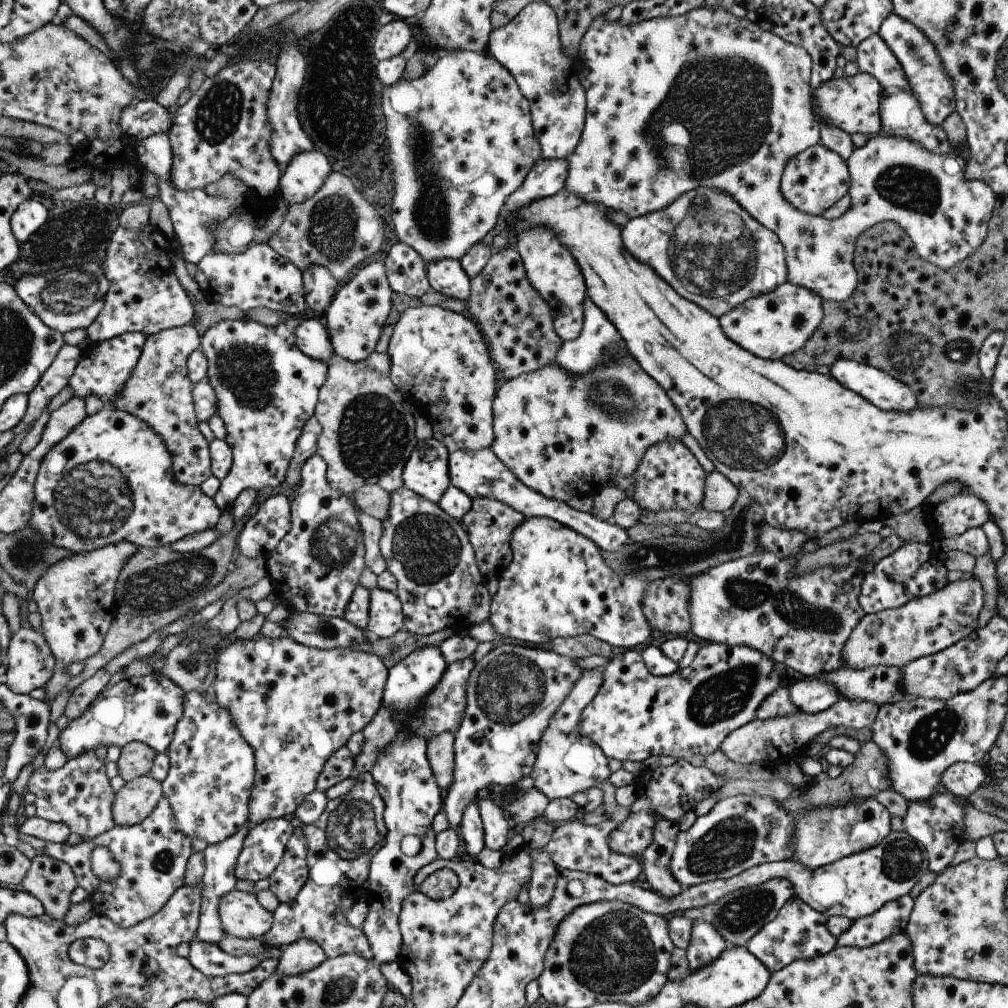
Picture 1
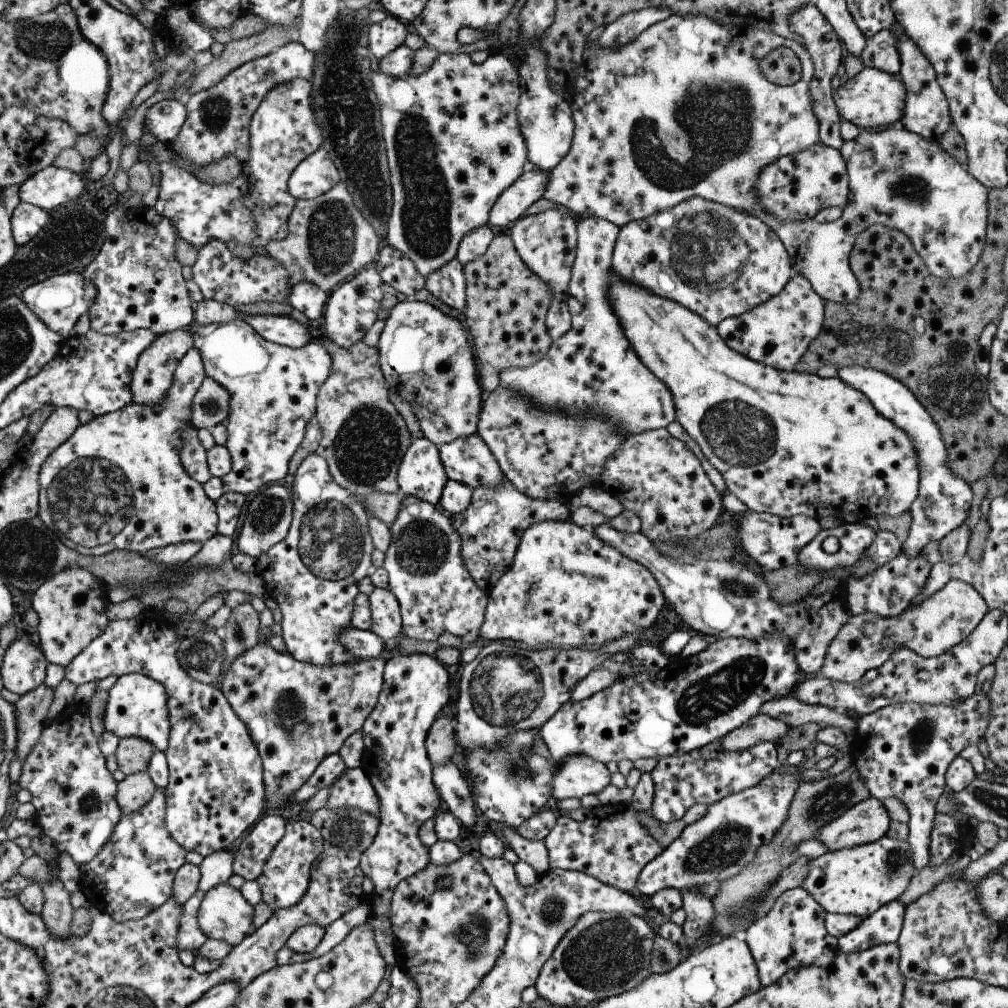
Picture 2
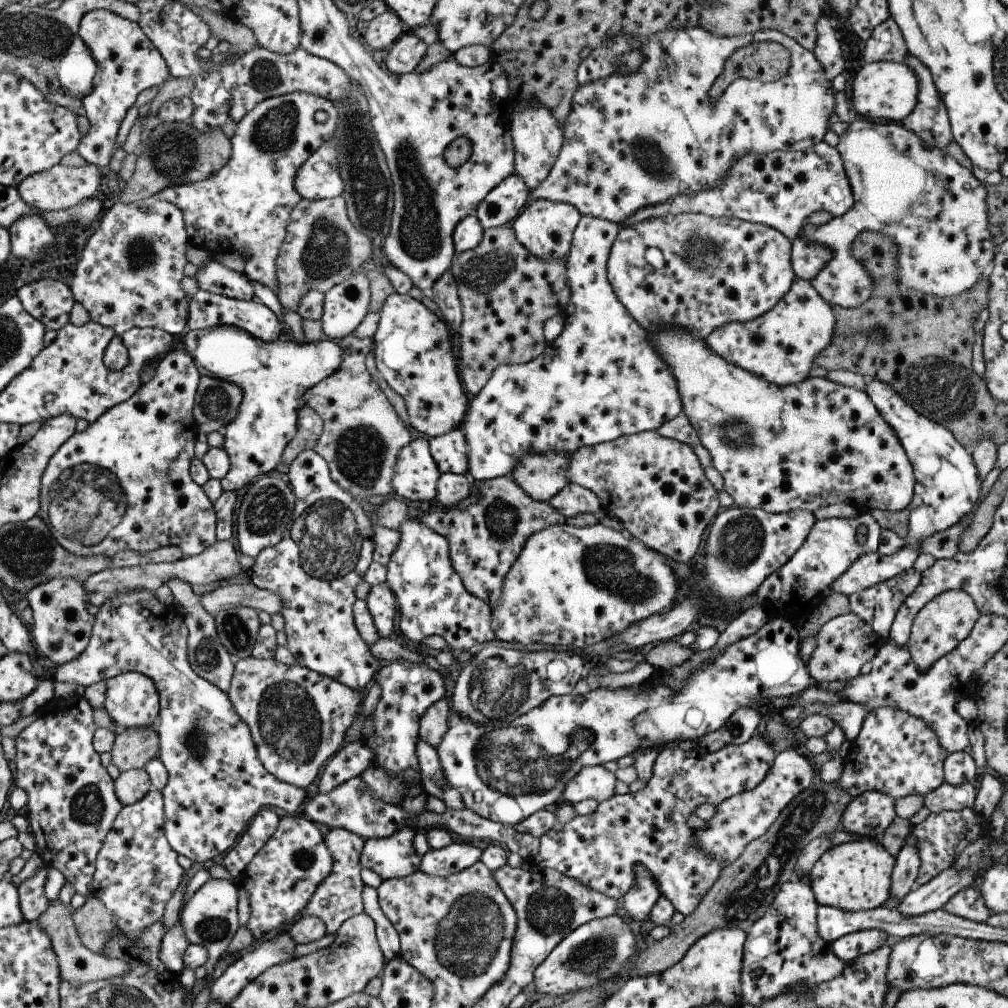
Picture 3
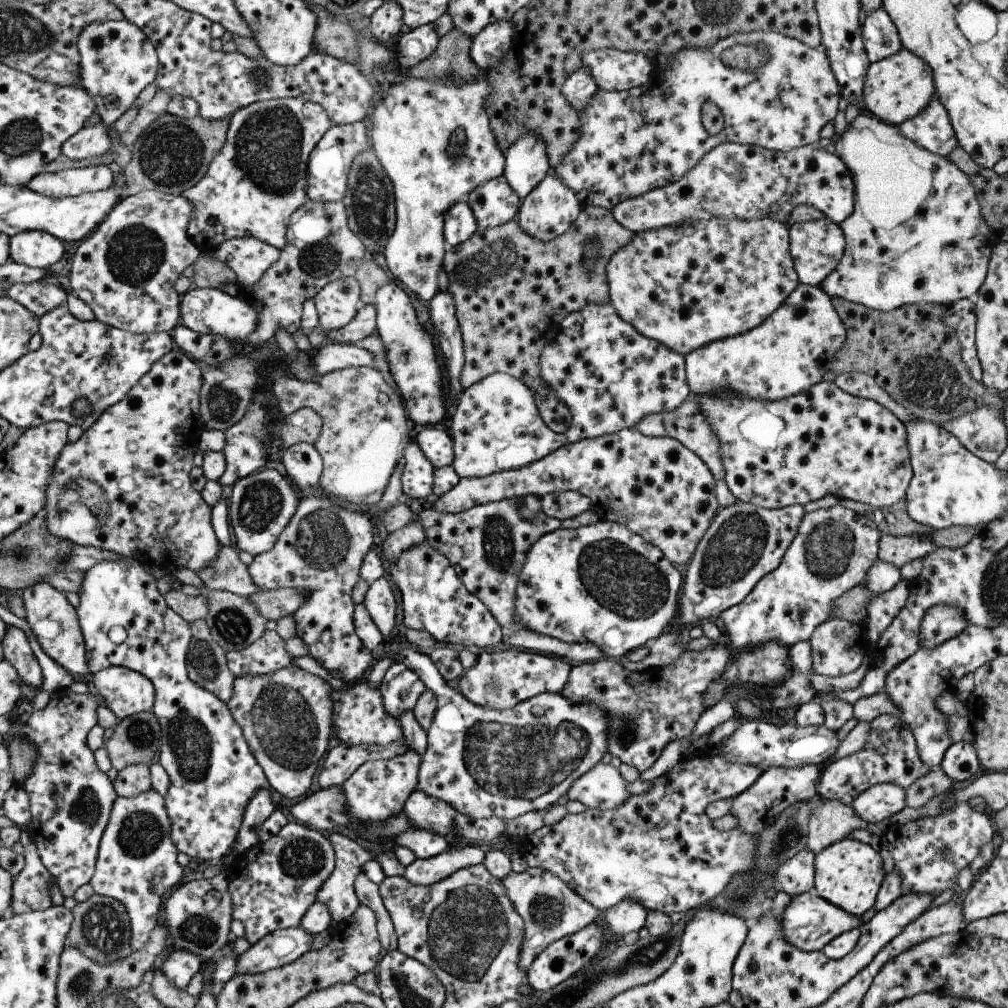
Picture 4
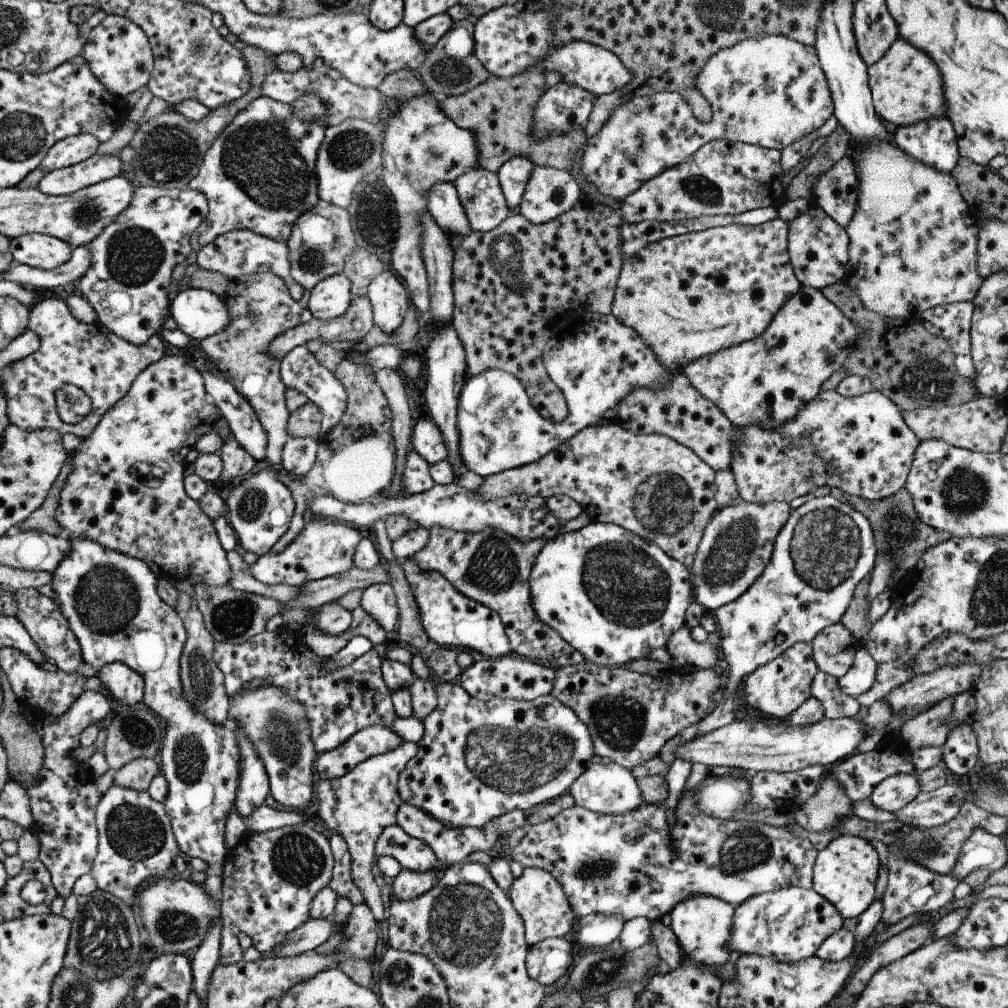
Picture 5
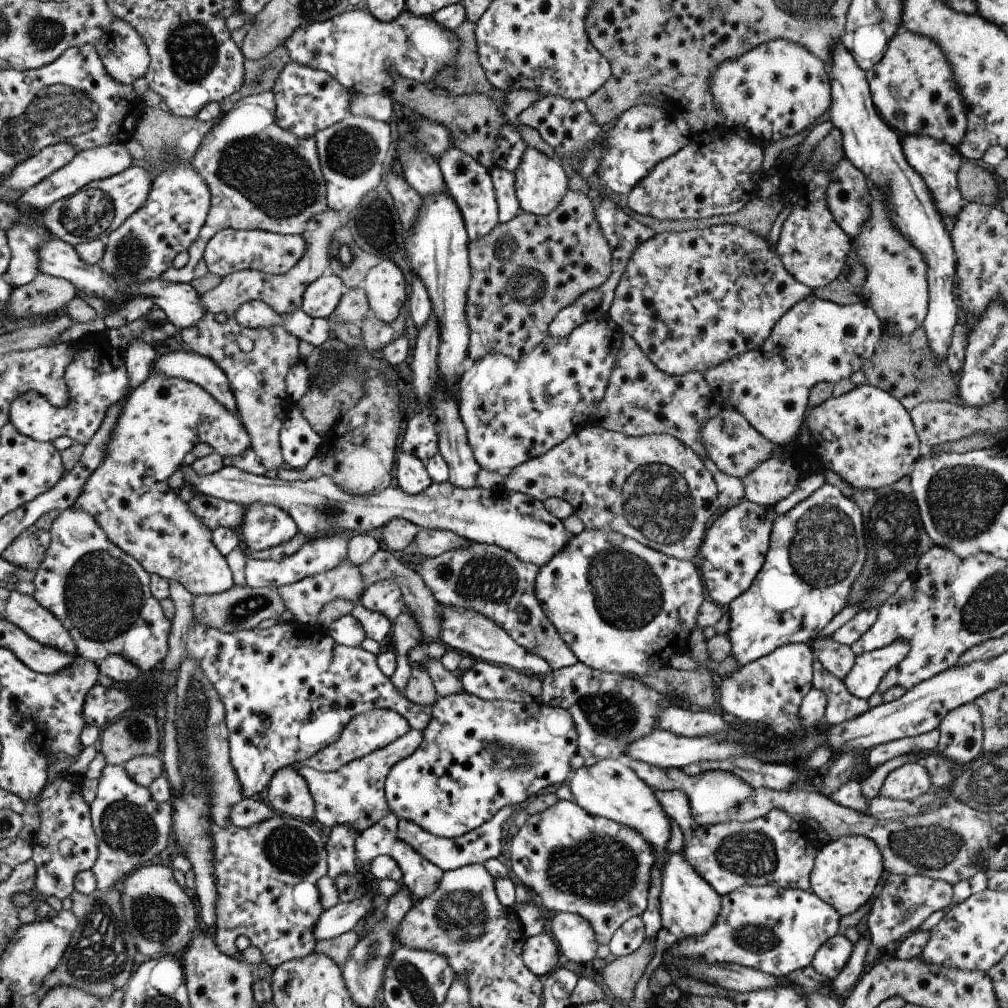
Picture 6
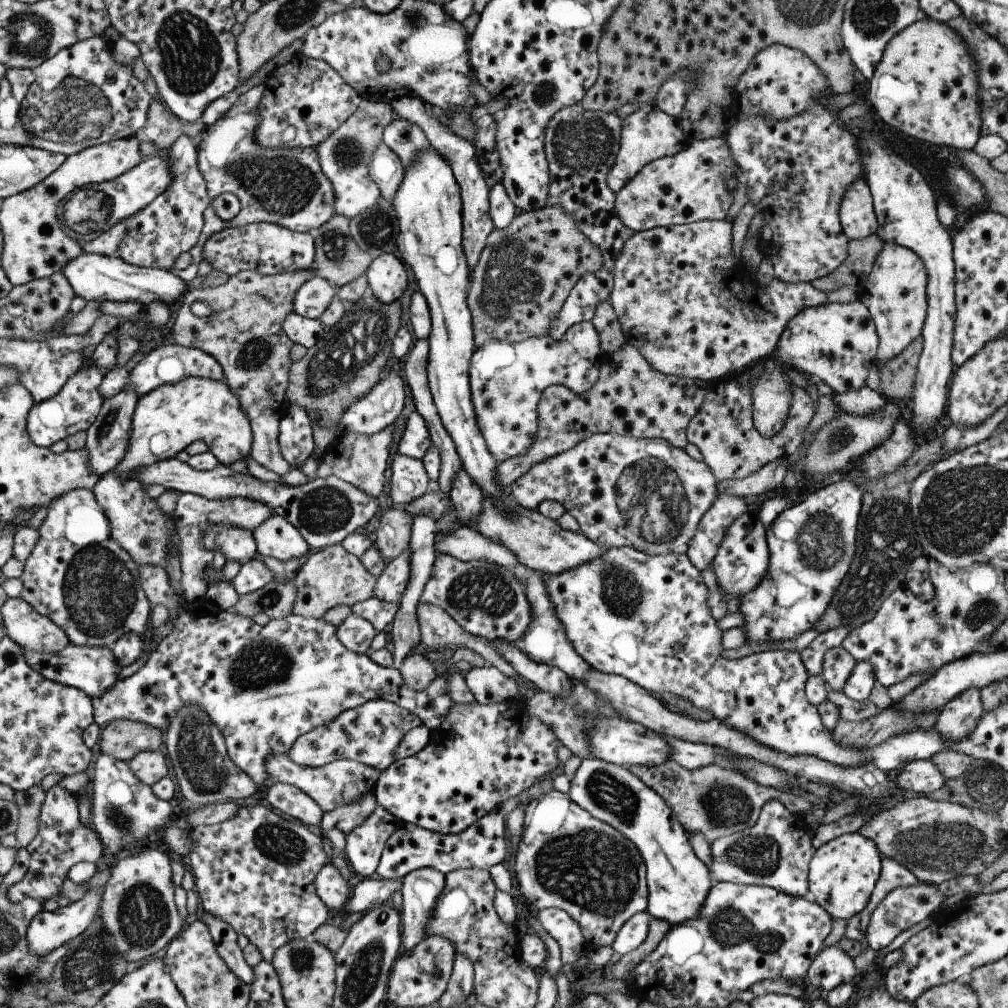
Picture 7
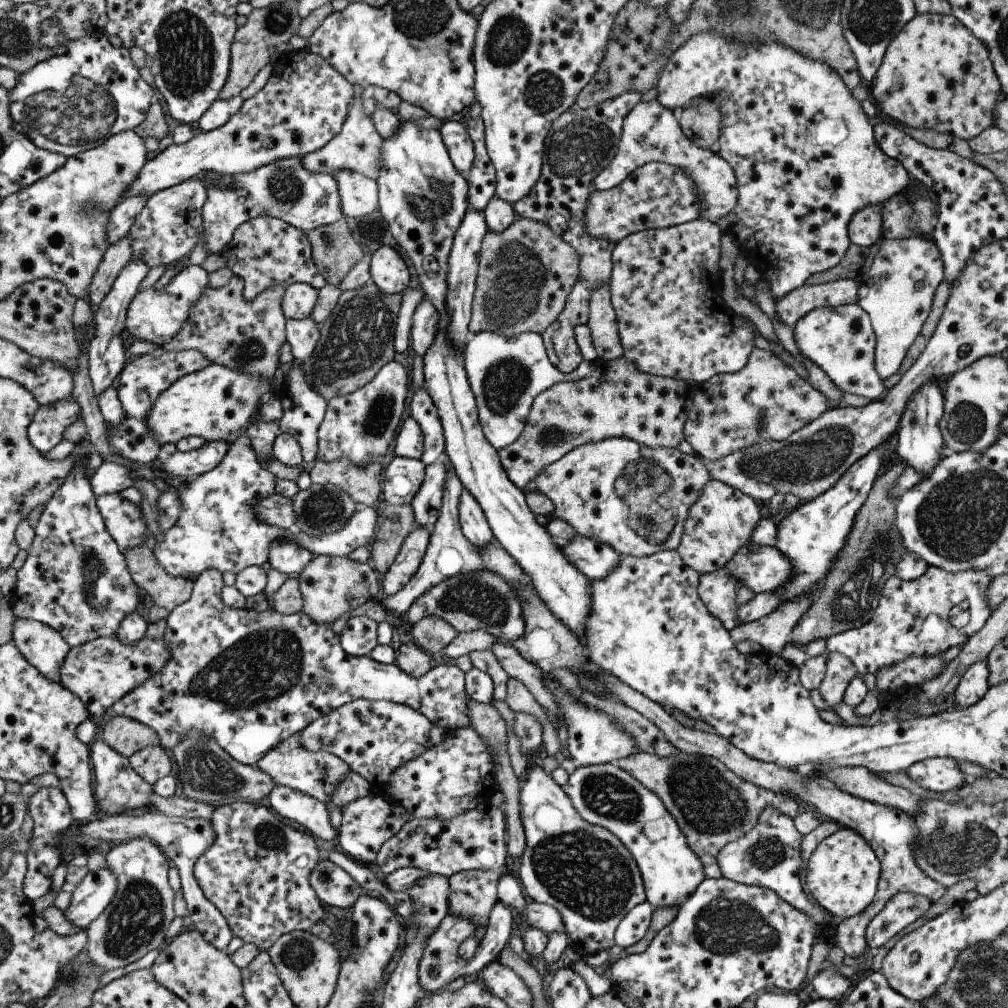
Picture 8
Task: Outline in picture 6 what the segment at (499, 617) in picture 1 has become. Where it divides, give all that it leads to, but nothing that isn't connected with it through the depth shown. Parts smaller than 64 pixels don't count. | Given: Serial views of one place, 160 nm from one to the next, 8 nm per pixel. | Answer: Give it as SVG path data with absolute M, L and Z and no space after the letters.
M585 528L579 534L568 535L568 543L565 543L560 551L557 551L545 564L539 567L534 580L534 595L540 602L541 610L547 620L555 627L561 640L569 647L580 663L592 669L635 678L638 678L640 674L654 671L656 668L668 666L671 655L683 650L690 632L696 627L694 618L699 605L705 599L701 575L693 561L680 561L673 557L666 557L662 552L639 544L636 540L623 537L622 534L613 531Z

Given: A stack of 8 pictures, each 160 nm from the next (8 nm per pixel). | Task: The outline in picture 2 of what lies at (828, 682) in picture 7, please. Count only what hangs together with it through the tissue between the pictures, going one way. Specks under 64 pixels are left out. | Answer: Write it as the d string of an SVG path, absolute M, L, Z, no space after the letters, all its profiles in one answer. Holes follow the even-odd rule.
M951 579L936 593L914 605L908 605L898 615L882 617L872 612L851 615L829 643L817 674L842 683L859 681L865 672L870 668L879 668L890 657L892 651L901 647L923 658L939 656L971 634L987 611L985 601L970 584ZM865 621L875 624L875 632L871 636L861 633L861 623Z

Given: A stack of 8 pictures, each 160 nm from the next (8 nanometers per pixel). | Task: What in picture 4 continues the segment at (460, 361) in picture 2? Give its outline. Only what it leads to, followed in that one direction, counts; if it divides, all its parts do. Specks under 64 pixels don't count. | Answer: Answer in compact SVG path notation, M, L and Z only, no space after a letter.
M391 280L383 284L379 290L375 290L373 296L373 309L375 310L374 333L379 336L383 348L387 350L387 366L400 398L404 404L406 416L413 420L417 426L433 426L447 412L445 391L443 391L443 380L441 380L441 368L437 362L435 345L432 336L427 334L415 316L415 310L409 302L407 294L397 282Z

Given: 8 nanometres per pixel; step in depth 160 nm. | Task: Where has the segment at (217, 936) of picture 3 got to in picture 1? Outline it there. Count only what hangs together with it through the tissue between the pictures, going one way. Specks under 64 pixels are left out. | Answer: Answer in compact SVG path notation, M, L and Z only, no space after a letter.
M237 889L220 899L218 913L223 934L240 939L261 938L272 925L272 911L265 910L254 894Z

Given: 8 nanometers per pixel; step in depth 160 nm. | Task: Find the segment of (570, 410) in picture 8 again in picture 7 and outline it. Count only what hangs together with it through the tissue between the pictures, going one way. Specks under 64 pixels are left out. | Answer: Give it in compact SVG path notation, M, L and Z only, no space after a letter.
M624 342L621 349L602 360L597 380L587 392L578 395L561 385L548 386L541 392L537 402L537 430L531 446L525 454L499 462L495 468L495 482L508 488L531 466L573 448L593 434L615 433L649 440L661 438L671 446L683 449L685 428L700 409L705 390L701 381L653 370L633 346Z

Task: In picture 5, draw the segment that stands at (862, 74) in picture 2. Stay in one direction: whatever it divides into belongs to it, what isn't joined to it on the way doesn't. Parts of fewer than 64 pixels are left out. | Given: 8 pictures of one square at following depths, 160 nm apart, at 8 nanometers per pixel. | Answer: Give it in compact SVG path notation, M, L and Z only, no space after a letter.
M897 38L887 52L867 67L867 84L875 114L889 128L909 126L929 117L947 116L940 72L920 50Z

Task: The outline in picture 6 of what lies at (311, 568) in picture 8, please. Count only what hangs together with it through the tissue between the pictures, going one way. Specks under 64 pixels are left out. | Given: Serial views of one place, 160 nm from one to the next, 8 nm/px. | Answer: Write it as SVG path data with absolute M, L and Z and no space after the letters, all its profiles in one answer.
M347 559L341 561L334 569L302 577L293 580L286 580L281 586L276 587L285 608L294 614L295 621L301 626L315 626L316 616L321 607L330 600L340 598L357 604L362 590L365 588L360 579L359 569Z

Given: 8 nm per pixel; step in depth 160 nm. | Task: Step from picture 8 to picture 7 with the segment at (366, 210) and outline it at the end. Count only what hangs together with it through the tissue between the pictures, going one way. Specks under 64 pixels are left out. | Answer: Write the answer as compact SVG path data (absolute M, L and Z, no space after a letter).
M362 99L357 110L337 128L331 132L323 142L319 142L314 150L317 154L319 167L323 175L333 188L335 202L333 202L334 215L340 215L347 220L361 214L363 210L371 208L380 198L379 188L369 178L367 162L371 158L371 150L377 148L381 140L383 128L395 118L393 108L389 102L380 99Z

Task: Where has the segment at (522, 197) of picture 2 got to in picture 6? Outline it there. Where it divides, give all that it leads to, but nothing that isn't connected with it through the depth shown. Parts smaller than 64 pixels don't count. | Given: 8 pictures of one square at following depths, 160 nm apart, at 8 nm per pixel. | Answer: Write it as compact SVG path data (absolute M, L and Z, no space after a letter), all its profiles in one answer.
M458 148L447 149L437 159L447 194L459 209L469 241L485 236L498 223L498 210L489 170Z

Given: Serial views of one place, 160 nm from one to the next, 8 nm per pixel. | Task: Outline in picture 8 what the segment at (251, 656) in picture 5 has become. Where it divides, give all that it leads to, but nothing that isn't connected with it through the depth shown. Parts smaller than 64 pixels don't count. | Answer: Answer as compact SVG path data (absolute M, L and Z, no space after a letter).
M206 568L202 570L199 575L196 576L189 598L179 606L170 610L165 618L166 626L165 632L162 638L162 643L168 650L167 660L155 674L149 675L143 682L139 683L139 686L134 686L133 690L124 694L121 698L118 698L115 702L111 703L105 710L105 716L111 717L127 717L155 731L158 736L159 746L163 748L173 748L176 742L180 741L180 738L189 730L197 729L202 733L206 734L207 737L215 739L215 742L223 749L233 760L240 762L244 765L255 766L256 762L268 751L271 750L276 744L284 741L286 738L292 736L292 734L298 733L303 730L310 722L318 719L320 716L327 714L334 708L339 708L342 704L357 700L365 699L368 701L384 700L394 702L400 705L410 706L413 710L420 712L430 723L438 728L444 730L456 729L457 727L467 726L470 724L468 717L468 710L466 702L469 700L464 689L464 672L461 672L457 665L445 664L439 659L438 665L430 668L423 676L418 679L411 678L408 674L405 674L397 665L391 663L390 665L384 665L375 662L372 658L367 655L362 657L354 657L345 654L345 651L339 644L338 635L332 631L331 626L324 624L317 624L313 622L312 618L309 618L303 611L297 613L291 613L290 615L282 615L275 612L273 609L267 609L265 612L257 614L253 610L248 610L245 607L242 609L232 609L225 606L219 598L219 593L222 584L222 574L214 568Z

